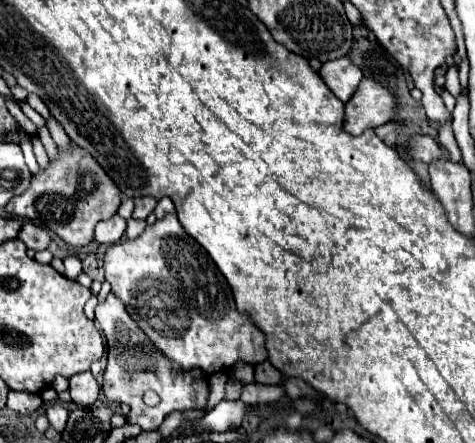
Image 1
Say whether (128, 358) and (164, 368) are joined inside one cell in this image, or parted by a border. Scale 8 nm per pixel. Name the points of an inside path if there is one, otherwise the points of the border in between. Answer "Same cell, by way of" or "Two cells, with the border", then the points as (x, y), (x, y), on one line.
Same cell, by way of (146, 360)

